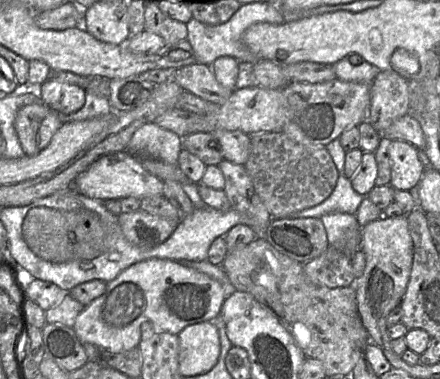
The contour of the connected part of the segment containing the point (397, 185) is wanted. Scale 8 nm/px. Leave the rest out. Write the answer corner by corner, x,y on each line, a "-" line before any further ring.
392,140
390,145
392,175
390,185
396,190
415,187
424,174
424,165
418,150
404,140

